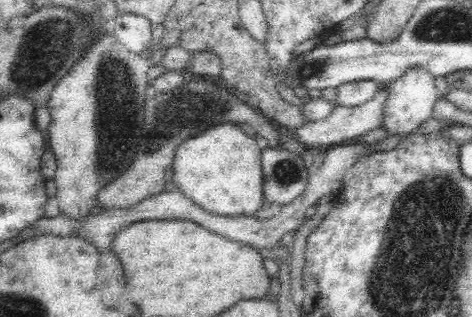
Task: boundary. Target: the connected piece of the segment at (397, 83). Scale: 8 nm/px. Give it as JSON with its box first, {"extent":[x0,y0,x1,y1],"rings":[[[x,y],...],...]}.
{"extent":[383,65,439,135],"rings":[[[413,65],[401,77],[386,85],[388,98],[385,101],[383,126],[389,131],[390,135],[411,133],[413,129],[417,129],[421,123],[425,123],[432,117],[433,107],[439,98],[435,78],[424,67]]]}

